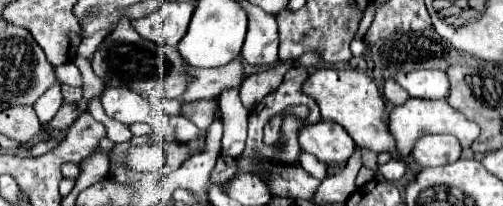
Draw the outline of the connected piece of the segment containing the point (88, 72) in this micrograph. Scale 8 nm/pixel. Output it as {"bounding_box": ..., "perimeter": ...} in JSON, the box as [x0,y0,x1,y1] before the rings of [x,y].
{"bounding_box":[74,57,104,111],"perimeter":[[[80,57],[74,61],[74,64],[80,69],[84,79],[83,99],[82,103],[78,104],[78,109],[82,111],[86,109],[88,101],[92,97],[99,97],[104,89],[104,79],[98,77],[92,70],[90,61]]]}

